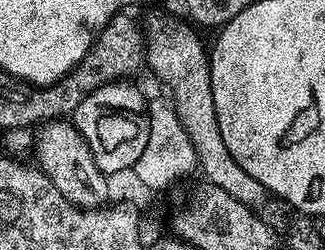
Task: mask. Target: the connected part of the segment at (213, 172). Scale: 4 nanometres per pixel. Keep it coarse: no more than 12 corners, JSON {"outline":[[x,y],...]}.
{"outline":[[171,16],[145,20],[167,84],[211,186],[257,211],[268,190],[217,126],[208,49]]}

